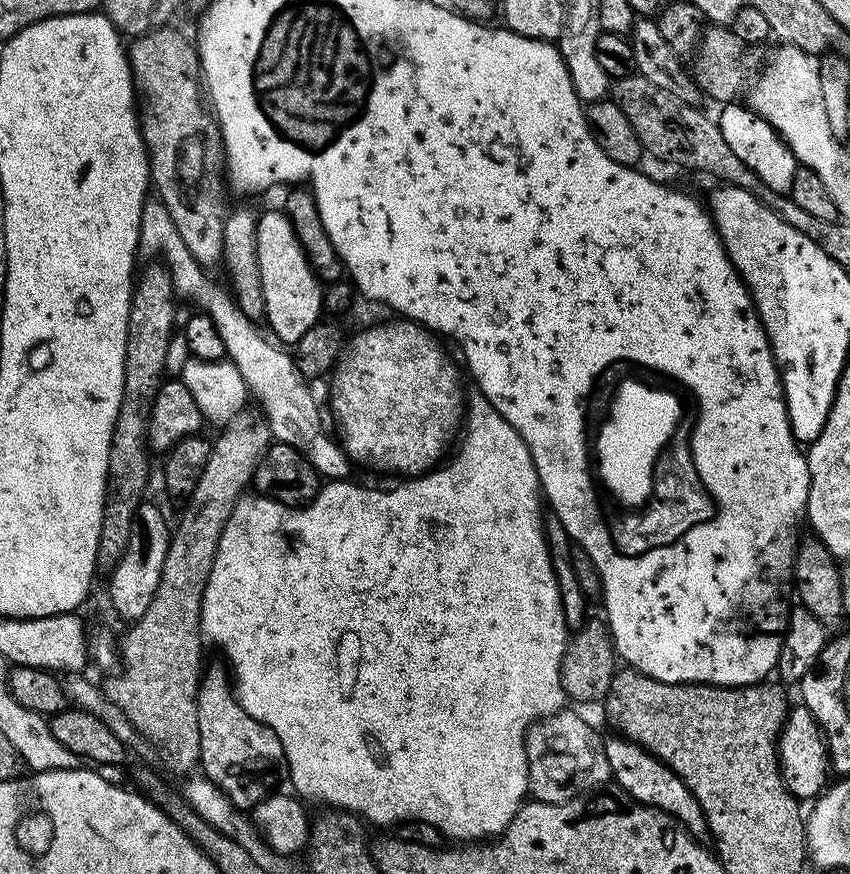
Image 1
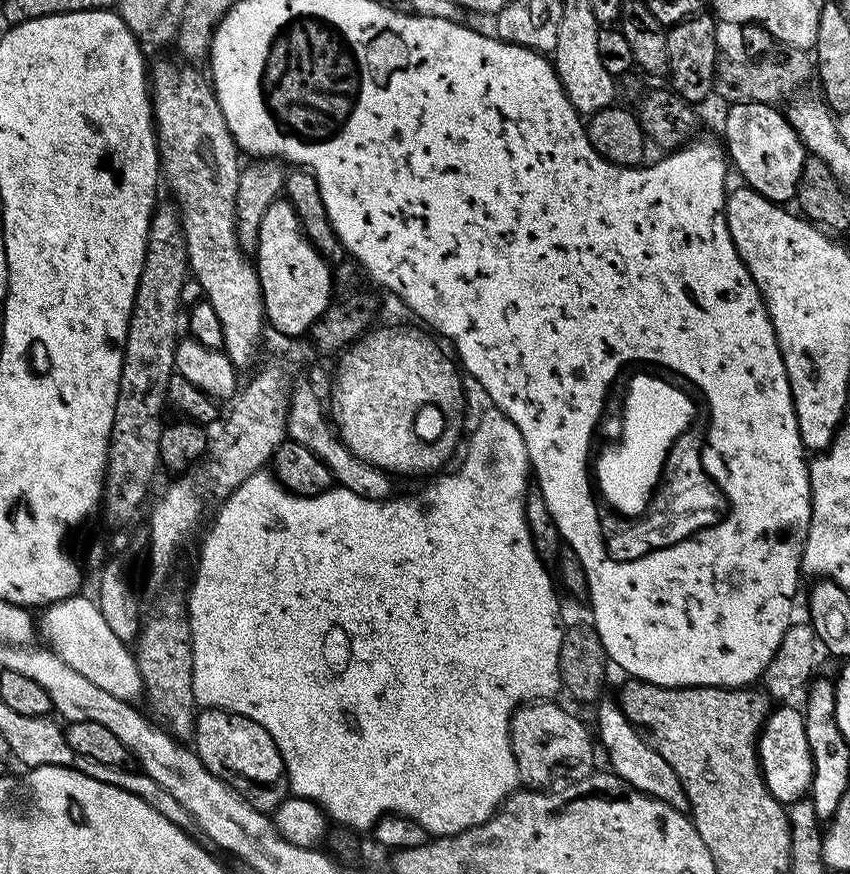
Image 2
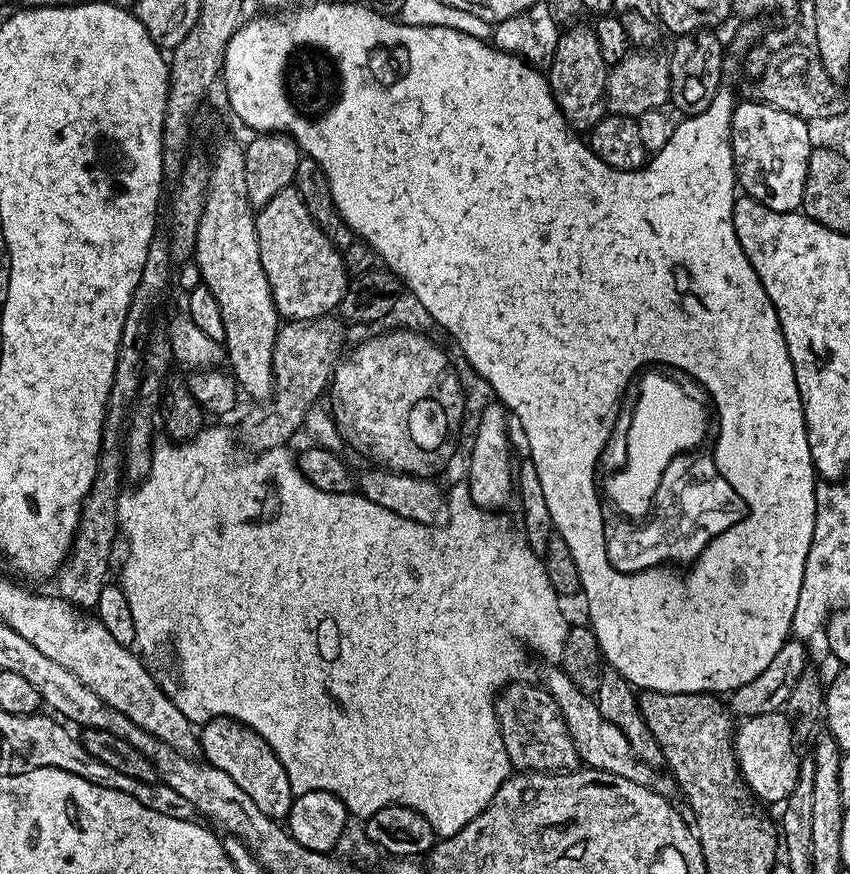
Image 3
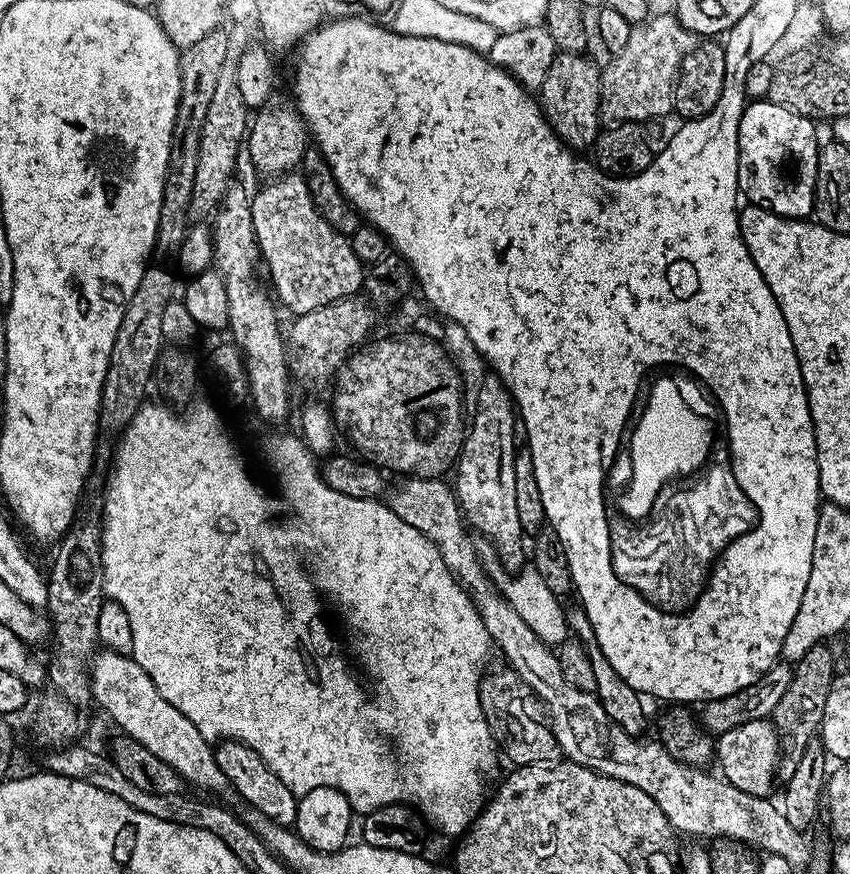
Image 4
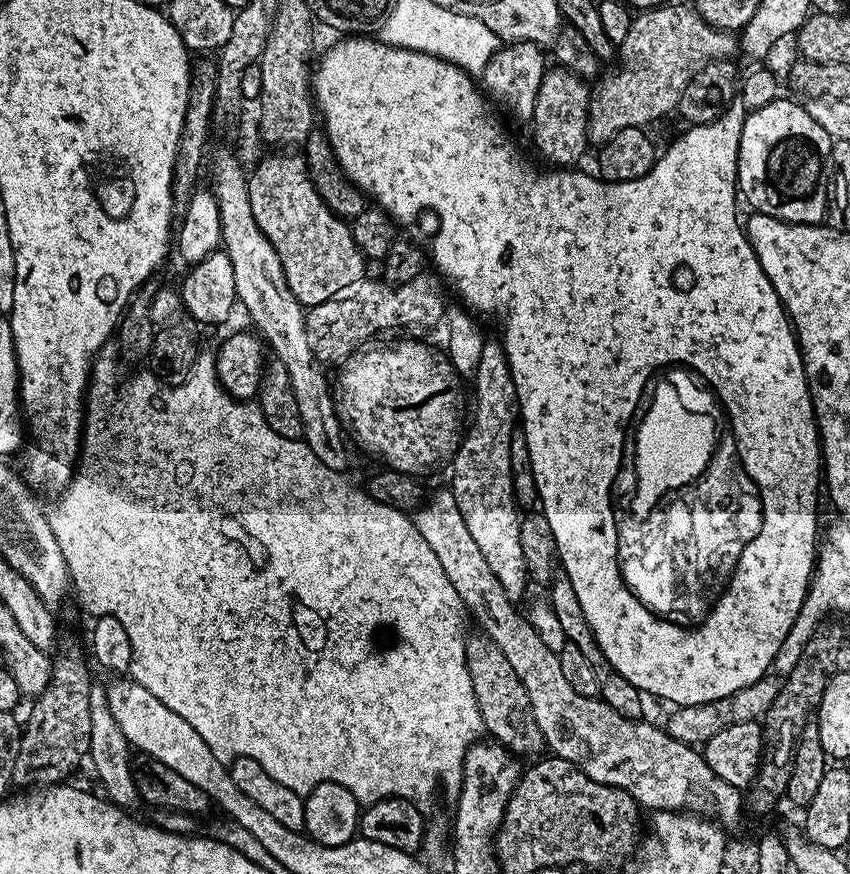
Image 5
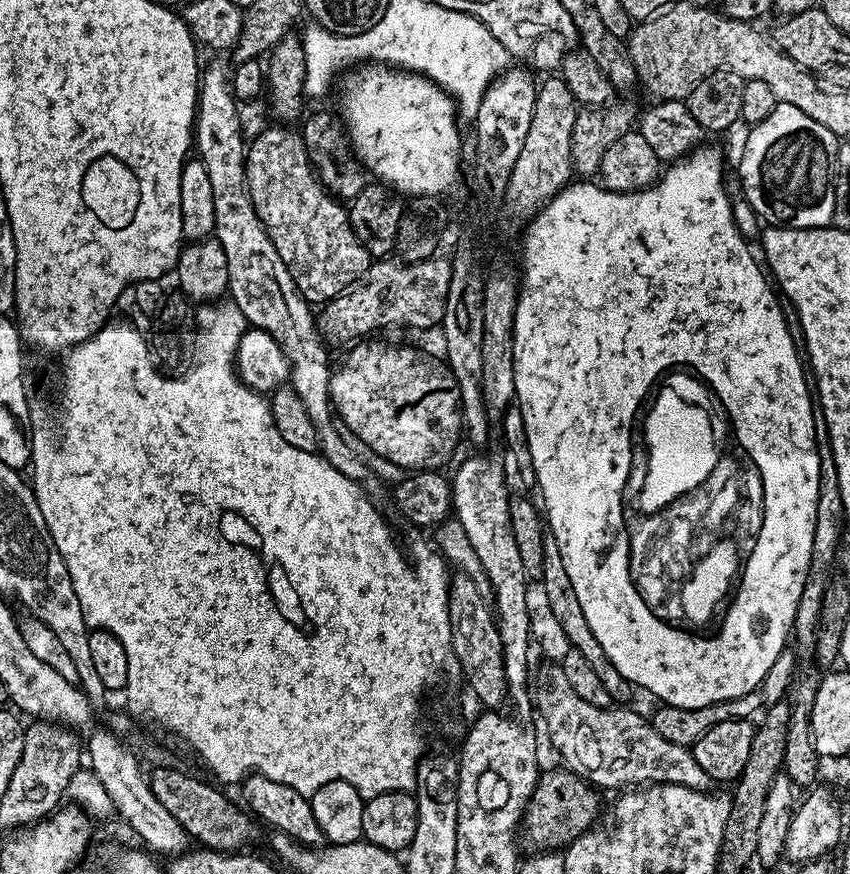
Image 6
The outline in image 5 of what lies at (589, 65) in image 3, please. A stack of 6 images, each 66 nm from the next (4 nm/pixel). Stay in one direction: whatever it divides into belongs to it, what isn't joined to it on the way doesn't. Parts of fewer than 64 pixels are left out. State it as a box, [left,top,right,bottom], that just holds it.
[530,66,590,166]

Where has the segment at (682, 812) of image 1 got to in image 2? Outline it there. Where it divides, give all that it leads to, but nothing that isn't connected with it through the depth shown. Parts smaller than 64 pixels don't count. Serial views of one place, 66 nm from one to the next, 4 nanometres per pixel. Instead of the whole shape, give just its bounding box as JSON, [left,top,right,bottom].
[595,698,688,810]

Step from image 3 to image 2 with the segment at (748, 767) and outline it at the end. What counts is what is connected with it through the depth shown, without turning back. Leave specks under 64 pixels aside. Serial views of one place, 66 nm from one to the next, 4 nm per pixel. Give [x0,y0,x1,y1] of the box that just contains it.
[758,706,812,806]

